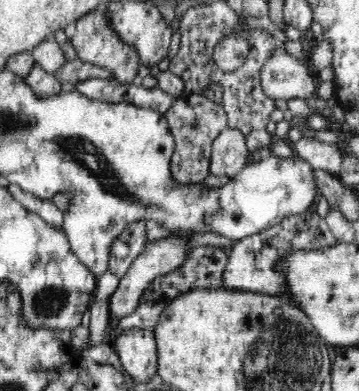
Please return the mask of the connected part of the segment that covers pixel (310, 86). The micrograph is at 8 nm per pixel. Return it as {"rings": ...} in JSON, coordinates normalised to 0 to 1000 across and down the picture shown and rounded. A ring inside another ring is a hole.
{"rings":[[[791,118],[738,153],[724,187],[733,235],[755,253],[855,253],[877,233],[877,202],[833,148],[799,136]]]}

